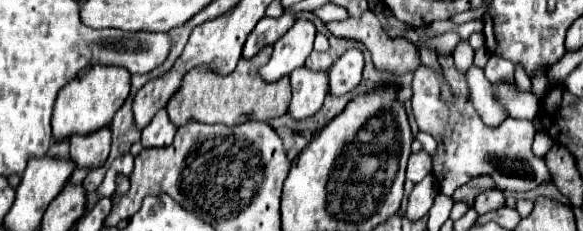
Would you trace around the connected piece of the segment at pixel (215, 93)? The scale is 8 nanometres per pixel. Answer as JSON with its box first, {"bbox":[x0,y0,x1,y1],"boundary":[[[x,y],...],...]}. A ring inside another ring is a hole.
{"bbox":[167,46,291,128],"boundary":[[[269,46],[267,50],[261,50],[259,56],[251,60],[241,58],[237,68],[227,76],[211,74],[211,70],[207,70],[205,66],[191,70],[187,78],[183,78],[183,86],[179,94],[175,94],[175,98],[167,104],[167,114],[171,124],[175,128],[181,128],[187,122],[195,120],[203,124],[221,122],[225,126],[239,126],[249,120],[269,122],[271,118],[283,116],[287,112],[287,102],[291,100],[289,78],[281,78],[275,84],[267,84],[259,78],[259,68],[271,58],[271,52],[273,48]]]}

